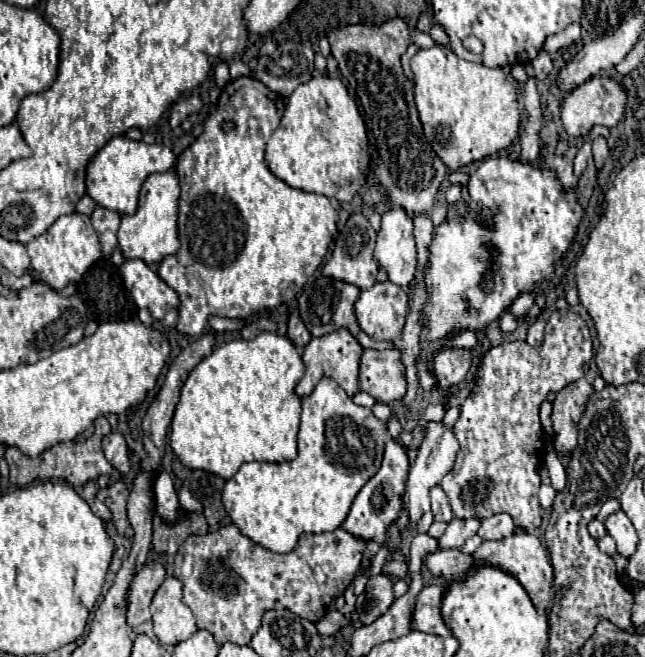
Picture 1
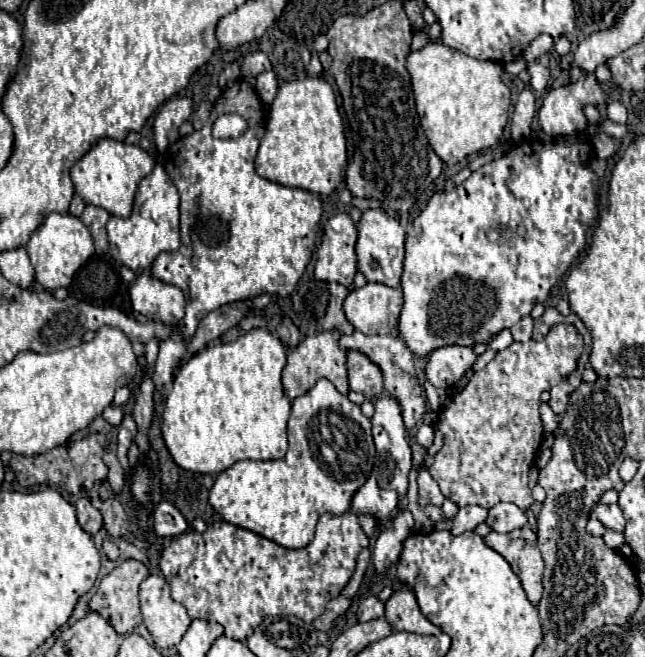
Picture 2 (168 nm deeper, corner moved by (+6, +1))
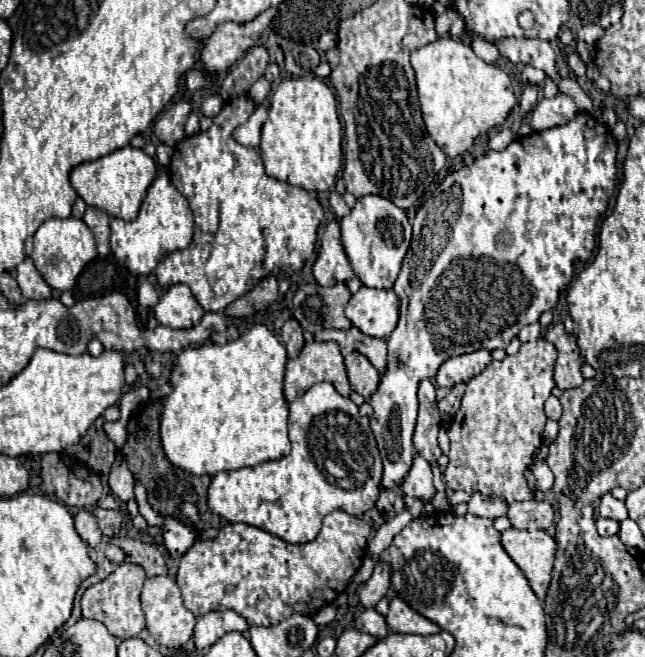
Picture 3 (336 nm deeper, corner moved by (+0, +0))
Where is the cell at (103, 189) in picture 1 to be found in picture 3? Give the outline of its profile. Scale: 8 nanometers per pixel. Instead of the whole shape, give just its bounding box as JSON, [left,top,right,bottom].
[71,145,157,221]

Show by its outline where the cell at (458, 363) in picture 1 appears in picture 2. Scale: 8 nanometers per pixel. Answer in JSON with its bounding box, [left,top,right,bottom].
[425,346,475,388]

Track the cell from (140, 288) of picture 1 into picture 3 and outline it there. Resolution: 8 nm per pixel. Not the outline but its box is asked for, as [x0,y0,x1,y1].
[155,285,205,329]

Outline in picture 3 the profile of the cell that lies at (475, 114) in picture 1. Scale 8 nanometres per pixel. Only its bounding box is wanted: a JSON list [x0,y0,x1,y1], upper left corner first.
[411,37,517,157]

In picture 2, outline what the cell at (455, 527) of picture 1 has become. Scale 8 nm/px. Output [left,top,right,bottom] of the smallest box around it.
[451,506,487,536]

